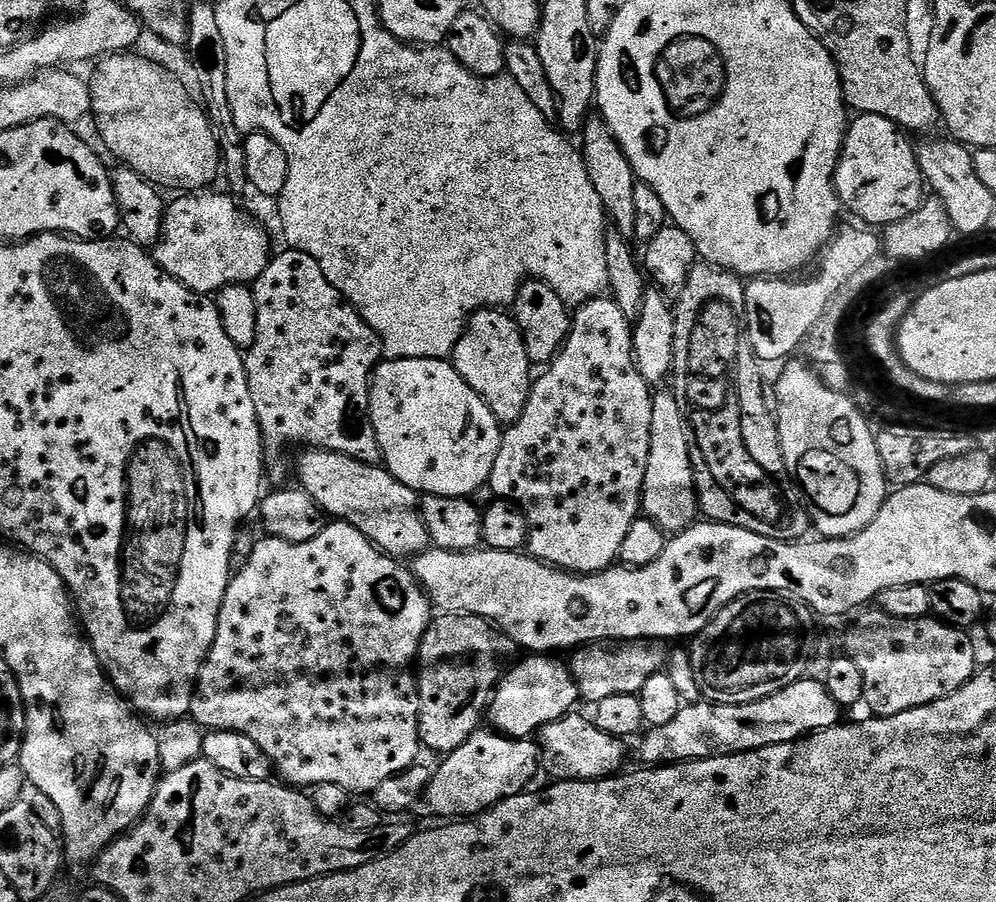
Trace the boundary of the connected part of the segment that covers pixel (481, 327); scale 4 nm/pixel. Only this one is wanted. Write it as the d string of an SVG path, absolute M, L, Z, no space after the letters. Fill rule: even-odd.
M482 308L475 312L468 319L468 326L462 338L458 338L450 357L460 377L484 399L504 426L522 418L534 379L534 365L526 354L524 334L515 319L506 313L498 308Z

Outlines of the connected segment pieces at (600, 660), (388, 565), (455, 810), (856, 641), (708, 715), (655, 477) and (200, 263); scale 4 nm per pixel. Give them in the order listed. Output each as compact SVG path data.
M654 640L601 642L575 649L571 653L570 667L580 691L581 701L589 700L589 705L594 706L602 702L602 698L611 698L613 694L639 694L649 678L665 671L668 653L669 649L663 643Z
M345 520L325 523L322 534L318 534L318 538L310 538L310 542L286 542L270 535L265 535L263 539L253 546L248 561L241 568L239 565L238 571L229 579L226 598L218 614L214 646L202 666L196 692L192 696L191 719L205 730L237 732L246 734L246 738L254 738L254 742L262 746L262 754L272 760L275 775L293 788L311 790L317 784L331 782L334 786L342 786L342 790L349 794L371 794L382 786L382 782L386 782L386 778L394 778L394 774L417 763L419 756L416 755L422 752L420 686L414 669L418 664L420 643L434 619L434 605L407 563L380 551L366 538L366 534L362 534L362 530L350 526Z
M481 727L479 732L470 734L458 750L447 753L440 765L435 765L430 786L416 804L415 815L437 816L440 822L456 822L461 818L476 818L503 800L518 796L529 787L528 784L541 771L540 746L535 739L515 740L513 736L504 736L491 727Z
M864 610L855 617L852 629L844 636L843 651L862 670L862 686L864 687L863 703L873 717L906 714L906 710L914 710L918 706L930 706L966 686L978 671L976 664L976 648L972 645L969 633L963 628L954 628L939 618L922 620L903 620L879 610Z
M820 678L799 680L766 698L745 704L684 704L679 714L666 722L666 726L648 728L639 737L641 765L691 764L694 760L733 756L739 752L756 752L766 746L789 744L814 732L835 728L841 723L840 715L840 704L830 698L830 690Z
M672 390L657 391L652 398L652 413L650 414L650 458L644 479L642 512L647 519L654 521L665 534L684 532L698 520L700 503L696 501L696 475L690 454L691 445L692 428L688 425L688 415L684 412L684 405L680 397Z
M224 192L180 194L164 210L160 241L154 245L158 266L191 292L215 294L231 284L256 283L274 255L268 236Z

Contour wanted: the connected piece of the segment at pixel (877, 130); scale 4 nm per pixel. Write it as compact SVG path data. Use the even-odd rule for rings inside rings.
M860 114L857 115L855 119L851 121L851 123L849 123L848 132L844 135L844 149L840 152L840 161L836 167L835 182L836 193L838 194L841 205L843 205L847 211L849 208L849 210L852 211L858 219L860 219L857 221L863 222L868 226L876 226L872 224L883 226L886 224L893 224L894 222L902 222L902 218L906 218L910 214L914 214L914 210L918 210L921 204L924 203L926 199L926 185L924 183L924 175L922 174L922 170L916 161L916 148L914 147L914 144L911 144L911 142L907 139L911 140L907 135L905 135L905 133L898 125L896 125L894 122L890 122L886 118L878 118L878 114Z

